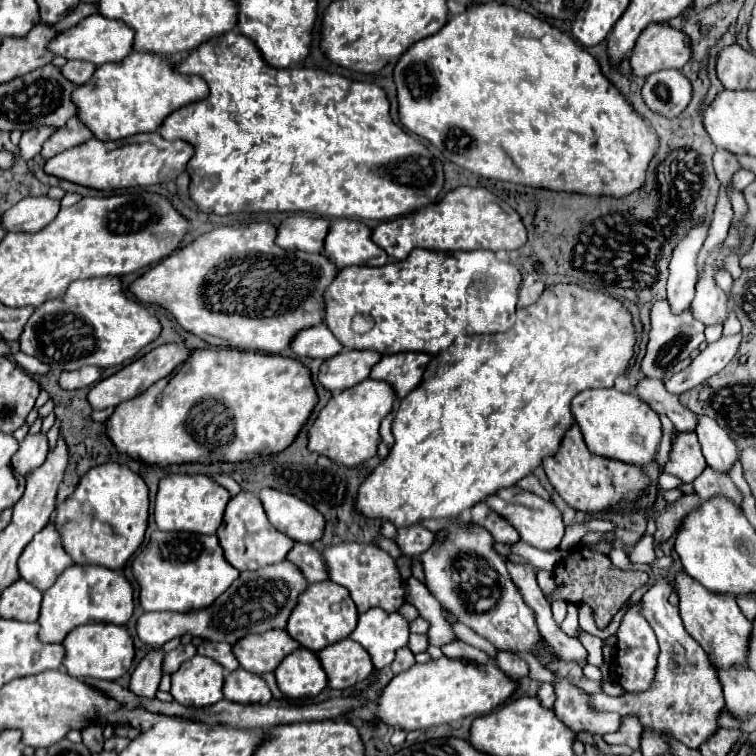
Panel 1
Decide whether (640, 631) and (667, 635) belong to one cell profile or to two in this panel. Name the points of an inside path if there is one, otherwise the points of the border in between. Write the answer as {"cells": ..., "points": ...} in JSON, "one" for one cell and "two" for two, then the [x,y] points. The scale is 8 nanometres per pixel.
{"cells":"two","points":[[648,688],[653,683],[653,676],[657,665],[657,654],[660,654],[660,648],[652,626],[641,616],[639,604]]}

